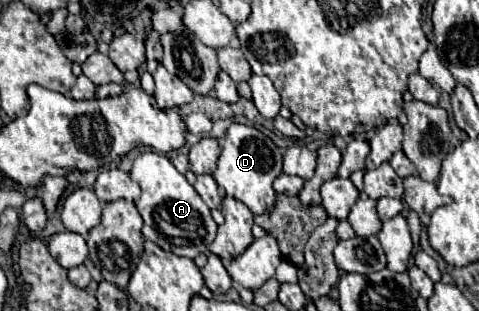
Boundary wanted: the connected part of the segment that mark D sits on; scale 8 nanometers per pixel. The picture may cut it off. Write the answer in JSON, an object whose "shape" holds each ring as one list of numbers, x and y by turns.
{"shape":[[231,123,217,161,217,171,213,173,213,179,217,181,217,185,221,185,227,195,245,203,253,215,263,215,271,211,271,207,275,205,277,193,273,191,273,181,279,173,281,173,279,147,255,127]]}

